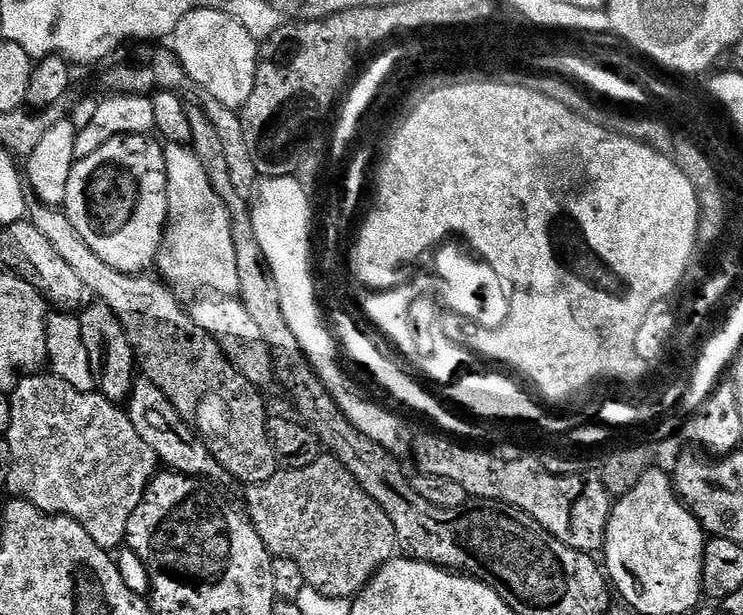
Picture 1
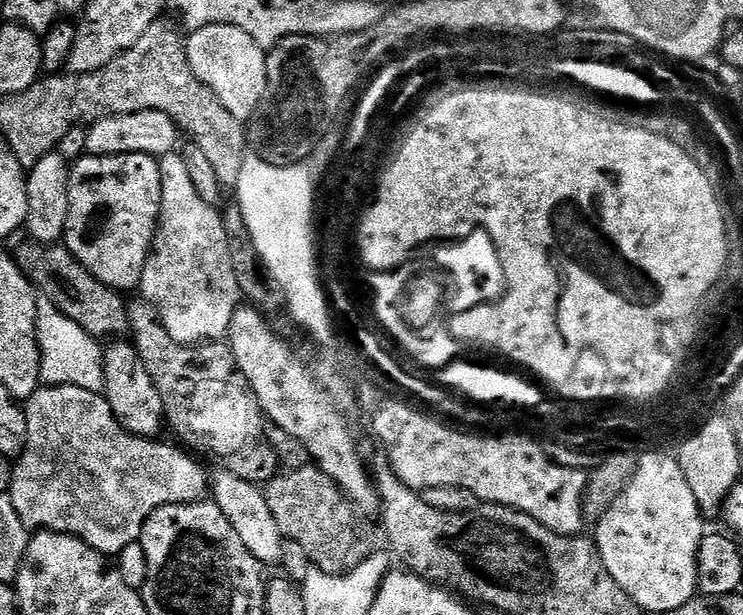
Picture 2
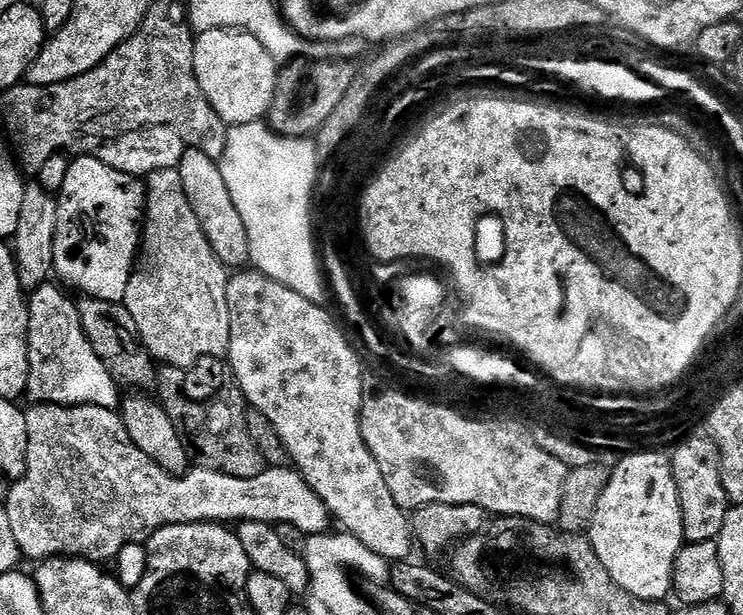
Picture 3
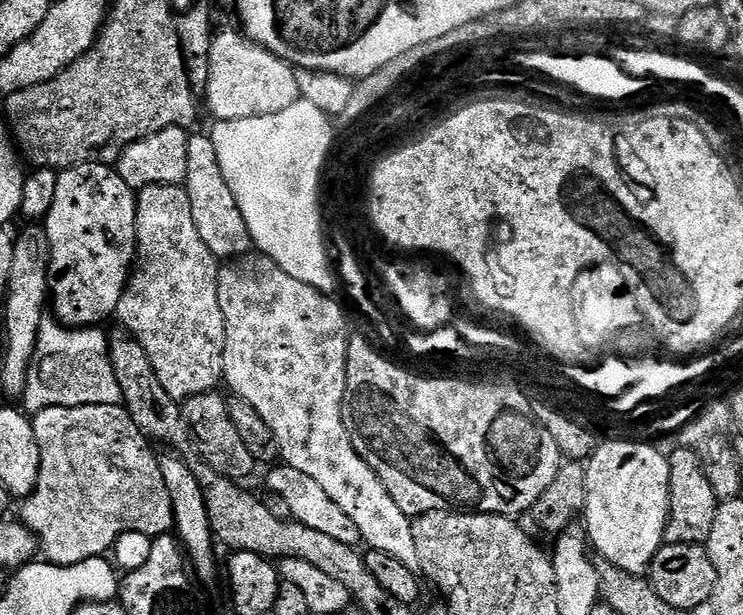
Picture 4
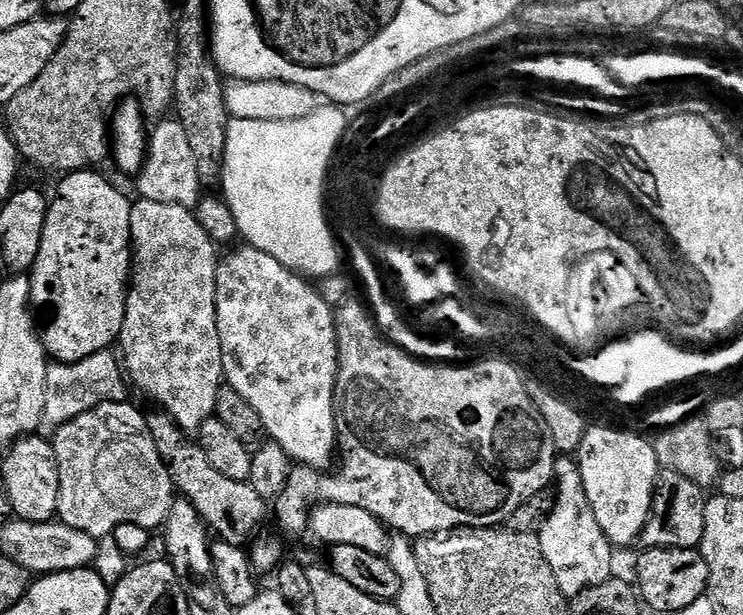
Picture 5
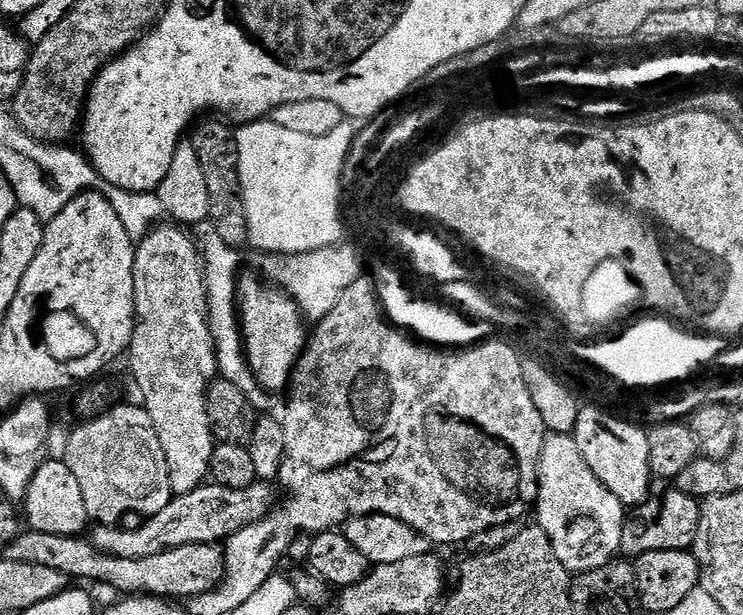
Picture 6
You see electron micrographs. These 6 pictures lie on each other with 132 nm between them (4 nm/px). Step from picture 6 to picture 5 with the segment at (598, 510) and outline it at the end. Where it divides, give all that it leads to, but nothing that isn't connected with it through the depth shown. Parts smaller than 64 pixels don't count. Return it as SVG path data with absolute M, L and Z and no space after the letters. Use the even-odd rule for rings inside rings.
M557 459L554 499L552 513L538 533L540 545L542 554L546 554L546 562L550 562L550 570L554 570L554 578L558 578L562 594L565 598L575 598L586 590L613 579L614 545L608 541L602 526L598 524L598 518L594 516L590 498L586 498L586 486L582 484L580 465L575 459Z

